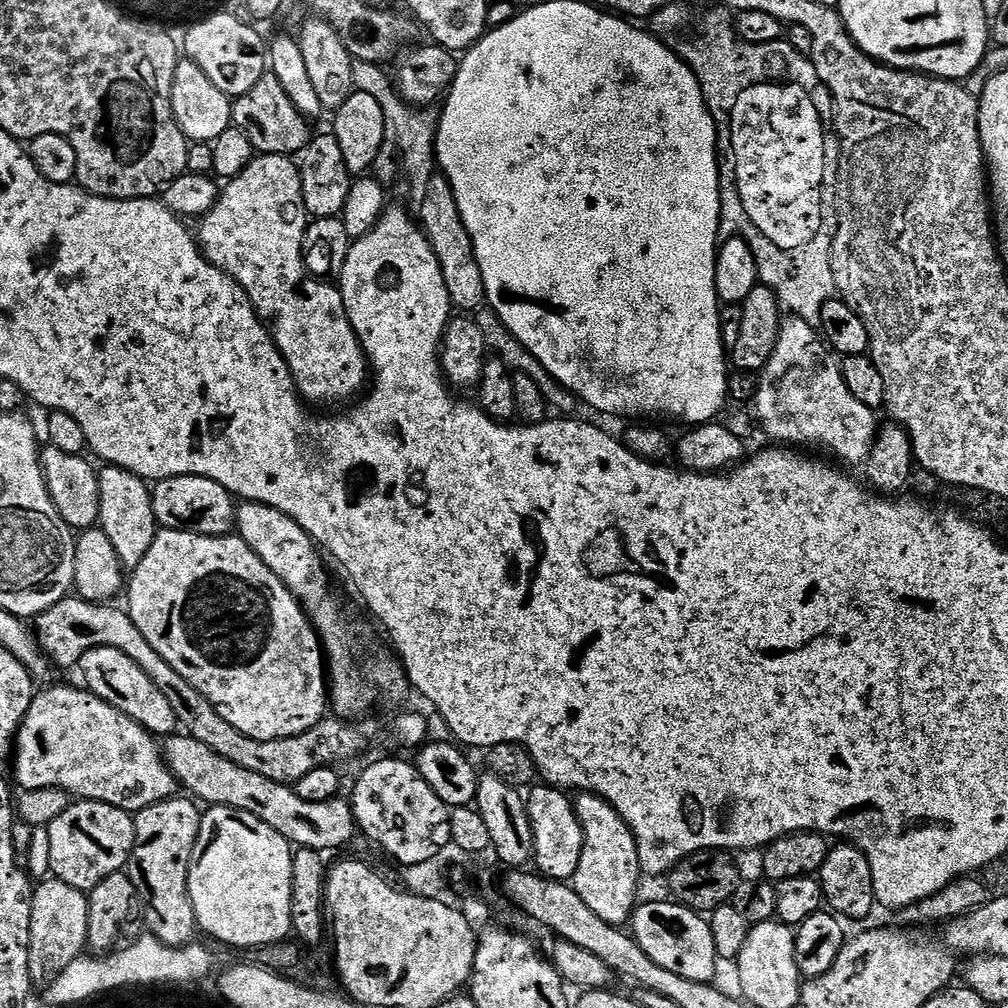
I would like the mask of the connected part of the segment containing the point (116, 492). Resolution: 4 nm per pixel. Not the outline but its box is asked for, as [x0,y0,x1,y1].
[98,466,158,570]

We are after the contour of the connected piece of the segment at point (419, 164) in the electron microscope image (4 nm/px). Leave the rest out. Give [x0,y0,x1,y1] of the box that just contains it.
[352,61,441,206]

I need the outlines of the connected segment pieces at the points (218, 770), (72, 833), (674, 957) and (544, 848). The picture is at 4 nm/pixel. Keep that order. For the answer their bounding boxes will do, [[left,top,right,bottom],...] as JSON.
[[162,734,358,850],[47,799,136,890],[632,902,720,983],[526,784,585,882]]

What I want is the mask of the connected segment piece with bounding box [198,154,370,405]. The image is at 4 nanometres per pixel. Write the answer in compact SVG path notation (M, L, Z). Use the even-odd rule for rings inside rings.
M257 155L234 179L223 185L216 205L199 221L198 247L214 265L238 281L250 298L276 348L288 364L296 391L309 405L340 404L365 391L370 380L368 358L346 314L342 294L335 283L310 278L304 266L304 235L310 215L303 204L301 169L291 156Z

